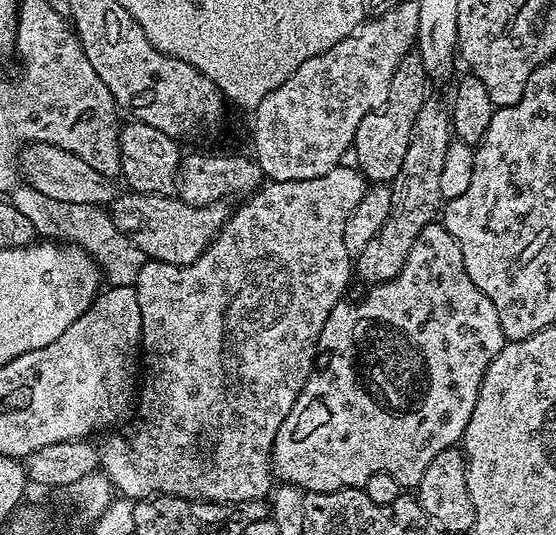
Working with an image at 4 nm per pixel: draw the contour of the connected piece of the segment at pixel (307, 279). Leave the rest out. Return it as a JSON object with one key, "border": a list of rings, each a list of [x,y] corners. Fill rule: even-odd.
{"border":[[[351,164],[334,166],[325,176],[313,180],[293,180],[292,182],[268,181],[246,199],[239,211],[232,213],[227,223],[219,230],[218,236],[208,244],[205,252],[193,260],[193,264],[174,266],[164,262],[147,260],[134,280],[137,304],[141,304],[141,385],[137,390],[137,405],[133,417],[126,423],[124,434],[111,432],[101,442],[99,464],[107,475],[112,487],[130,500],[149,498],[156,494],[171,494],[175,498],[194,498],[201,502],[258,502],[266,499],[273,489],[271,468],[271,448],[275,443],[289,408],[297,400],[301,388],[311,374],[317,357],[317,347],[321,328],[329,320],[329,312],[344,297],[343,294],[353,282],[353,256],[345,248],[345,220],[361,202],[361,196],[369,183],[358,169]]]}

